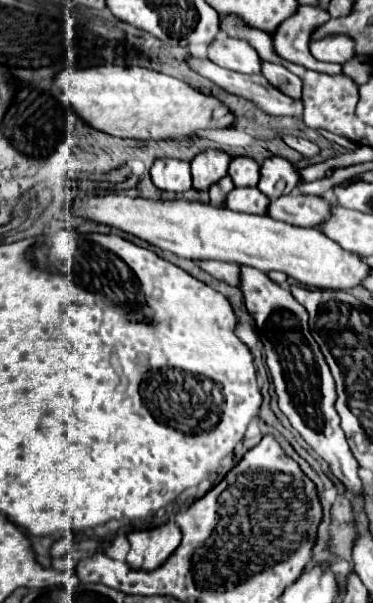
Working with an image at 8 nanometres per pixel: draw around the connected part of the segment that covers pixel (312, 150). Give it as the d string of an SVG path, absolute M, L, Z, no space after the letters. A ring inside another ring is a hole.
M284 135L282 139L284 139L286 145L296 149L306 159L312 159L312 157L316 157L320 153L320 147L316 143L312 143L312 141L308 141L308 139L300 139L300 137L294 137L294 135Z

